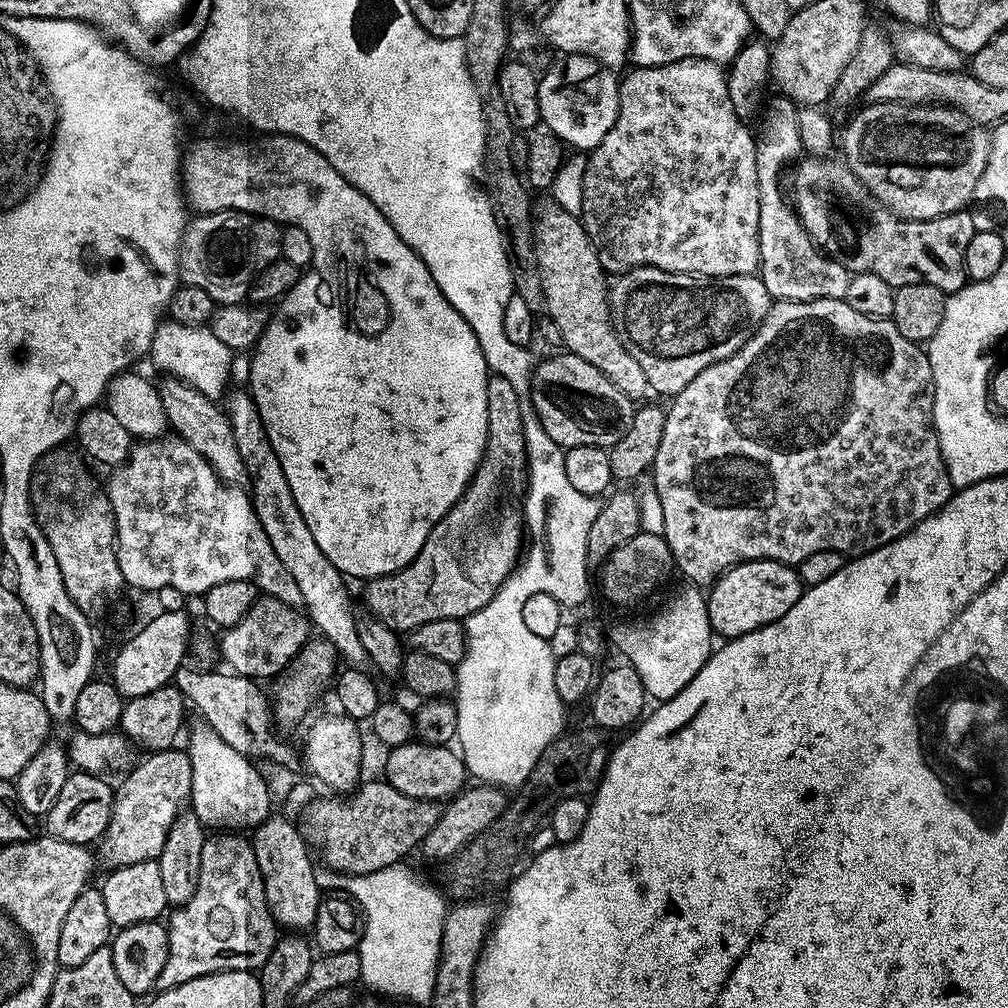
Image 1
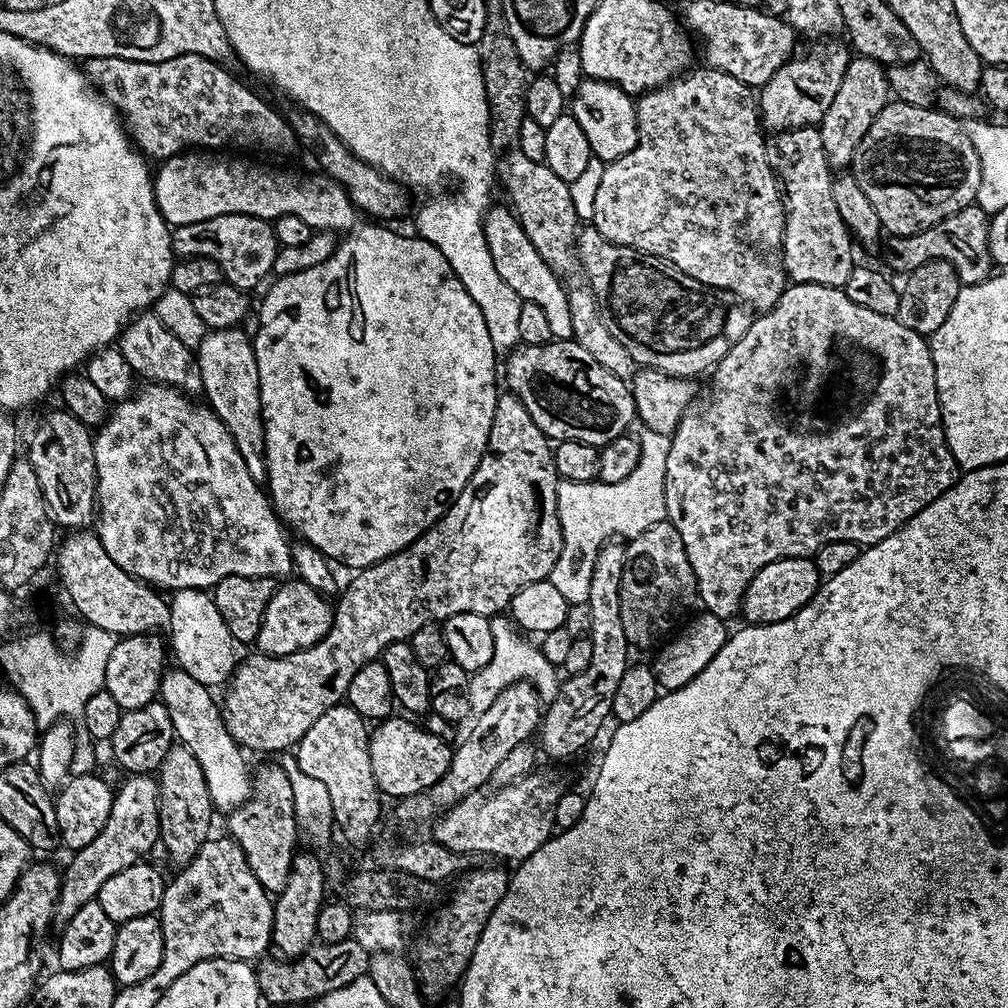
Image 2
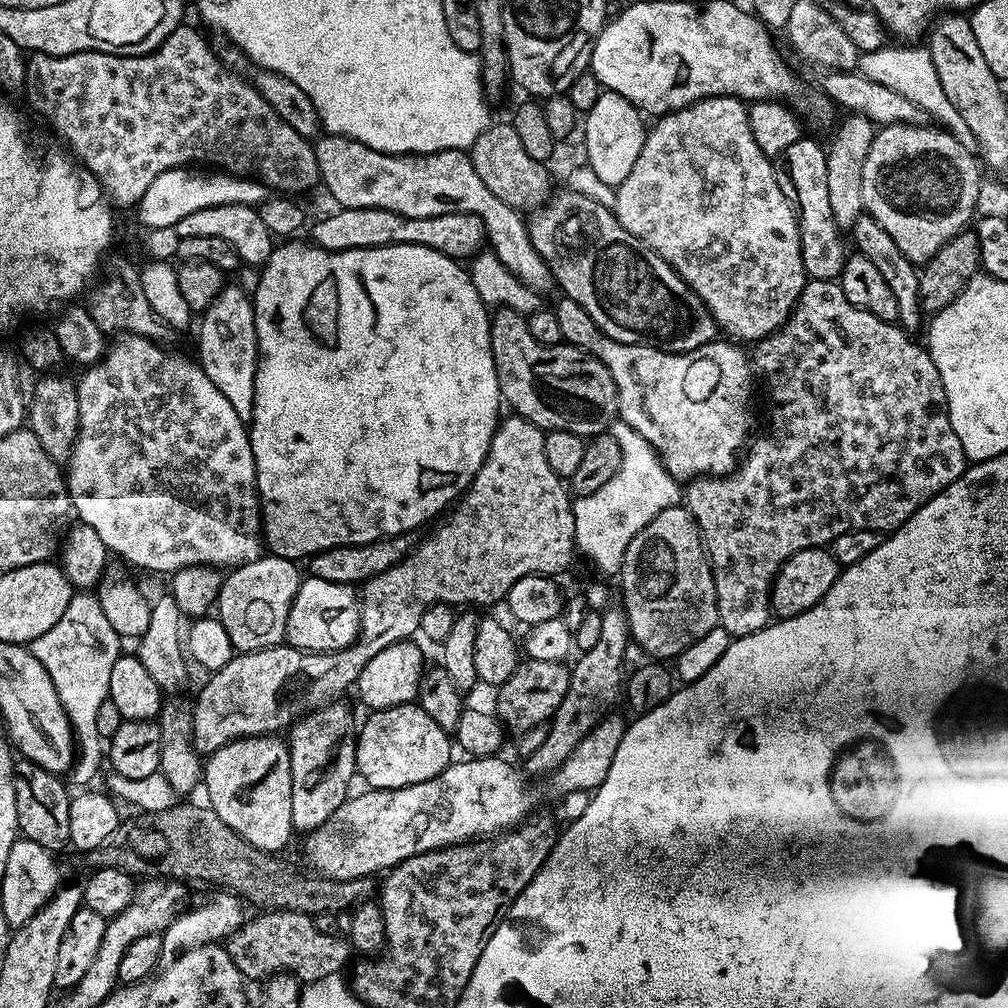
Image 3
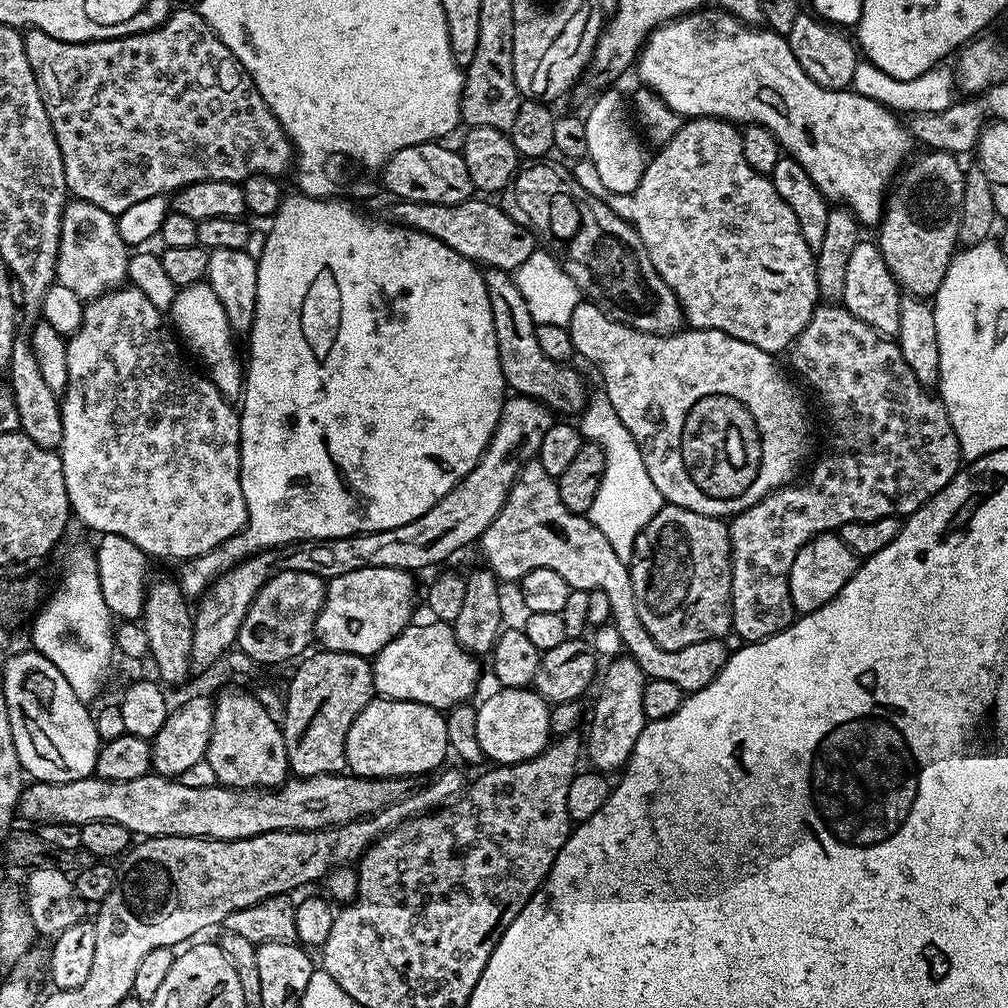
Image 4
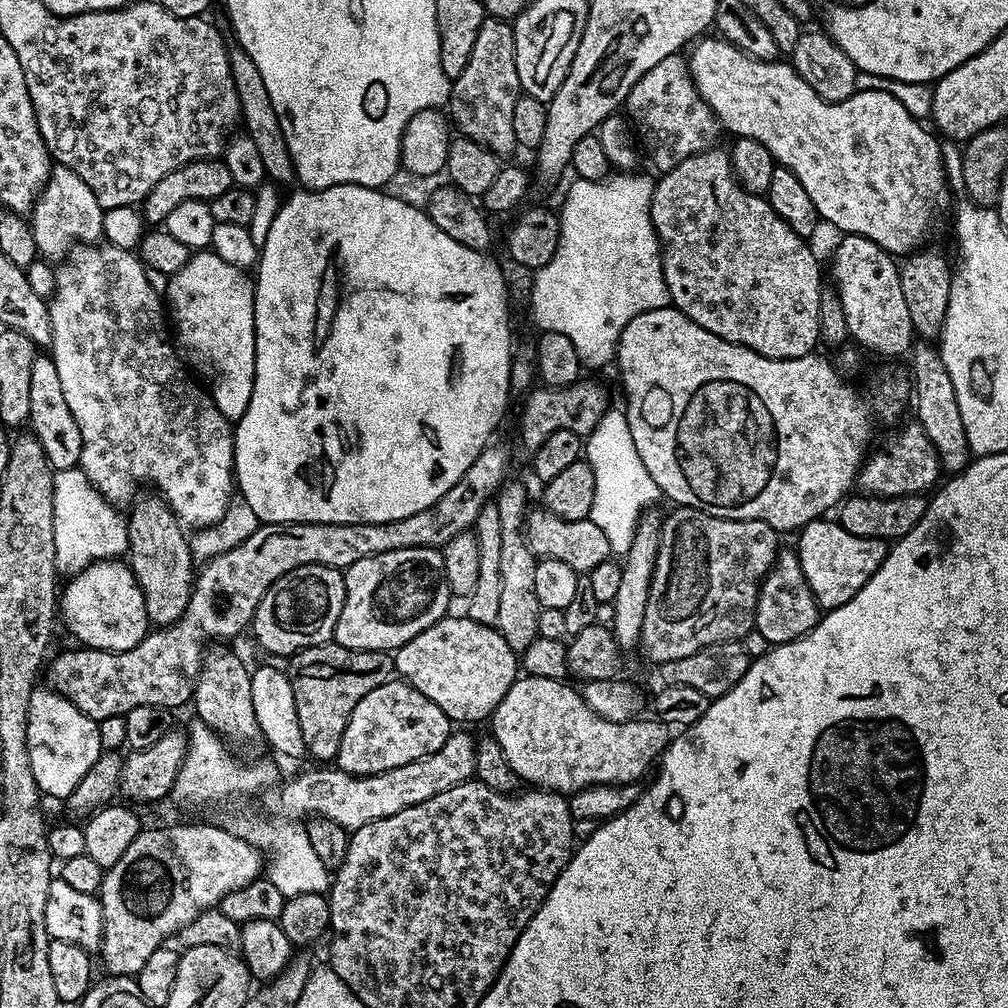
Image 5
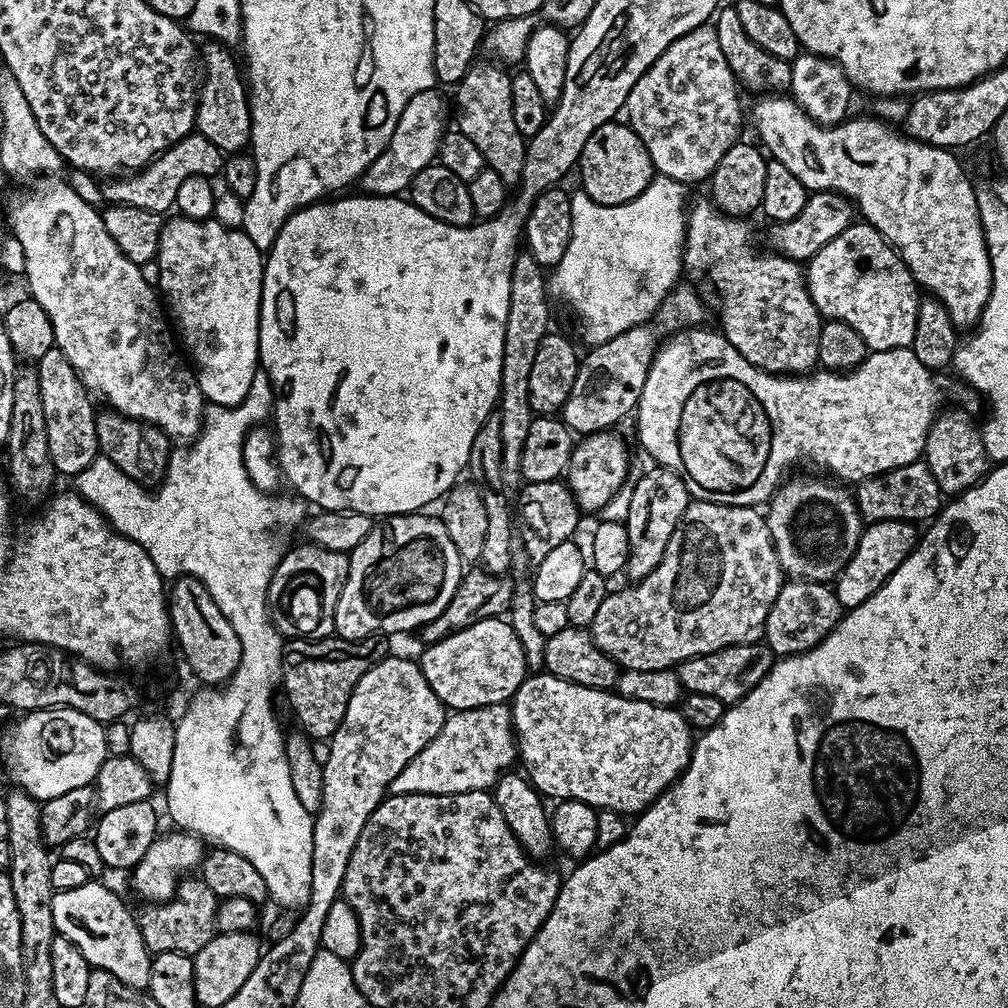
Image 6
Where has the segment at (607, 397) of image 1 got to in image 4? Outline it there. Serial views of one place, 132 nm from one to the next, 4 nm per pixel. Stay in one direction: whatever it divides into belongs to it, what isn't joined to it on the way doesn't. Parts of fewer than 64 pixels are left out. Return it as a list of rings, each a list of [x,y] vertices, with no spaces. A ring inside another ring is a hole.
[[[485,267],[483,274],[486,294],[490,298],[490,314],[494,314],[494,338],[498,342],[498,362],[502,366],[505,385],[515,395],[528,396],[546,405],[553,414],[560,415],[561,412],[564,418],[579,417],[588,404],[590,388],[571,368],[571,363],[555,364],[542,354],[542,346],[538,346],[536,337],[537,324],[532,320],[530,306],[526,306],[526,298],[522,298],[522,290],[518,290],[513,273]]]

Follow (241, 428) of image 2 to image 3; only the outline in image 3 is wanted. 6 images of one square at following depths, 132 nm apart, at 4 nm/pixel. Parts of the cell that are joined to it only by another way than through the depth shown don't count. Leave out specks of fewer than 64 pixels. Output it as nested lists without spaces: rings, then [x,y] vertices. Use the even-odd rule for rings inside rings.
[[[232,282],[225,283],[224,289],[210,302],[210,306],[204,309],[200,320],[200,337],[196,340],[196,352],[200,369],[218,386],[218,390],[234,406],[238,418],[245,422],[252,419],[252,407],[254,406],[254,378],[256,377],[256,361],[260,359],[258,350],[258,338],[256,337],[256,306],[251,295],[248,296]]]

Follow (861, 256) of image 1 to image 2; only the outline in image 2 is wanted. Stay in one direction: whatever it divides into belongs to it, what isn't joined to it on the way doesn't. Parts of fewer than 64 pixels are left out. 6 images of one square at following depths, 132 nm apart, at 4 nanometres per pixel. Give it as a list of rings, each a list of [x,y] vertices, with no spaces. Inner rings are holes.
[[[967,204],[962,210],[950,214],[942,222],[922,230],[918,234],[909,236],[892,236],[889,244],[883,245],[884,260],[899,274],[907,274],[918,270],[928,262],[945,260],[954,266],[961,285],[980,284],[993,275],[994,265],[992,252],[988,249],[988,221],[989,213],[985,212],[979,204]]]

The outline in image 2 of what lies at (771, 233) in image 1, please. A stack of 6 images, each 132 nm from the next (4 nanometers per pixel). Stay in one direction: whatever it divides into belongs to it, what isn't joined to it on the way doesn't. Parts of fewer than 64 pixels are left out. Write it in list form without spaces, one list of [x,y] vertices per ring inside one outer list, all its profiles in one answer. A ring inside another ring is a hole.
[[[819,127],[811,128],[791,128],[785,132],[772,132],[767,137],[764,149],[766,158],[770,162],[772,172],[776,176],[776,183],[780,186],[780,195],[784,202],[784,237],[782,238],[782,250],[784,251],[784,275],[793,284],[817,284],[818,286],[830,286],[831,288],[843,288],[846,278],[850,278],[854,261],[852,261],[852,248],[854,249],[854,237],[842,222],[838,215],[838,206],[834,206],[834,194],[832,193],[833,169],[828,166],[828,159],[822,150],[822,134]]]

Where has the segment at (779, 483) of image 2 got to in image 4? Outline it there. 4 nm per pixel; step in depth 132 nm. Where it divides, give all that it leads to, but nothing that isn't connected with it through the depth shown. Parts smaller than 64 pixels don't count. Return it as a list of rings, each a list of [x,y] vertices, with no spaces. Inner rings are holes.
[[[824,302],[812,311],[810,322],[792,344],[790,355],[792,355],[793,368],[791,371],[801,381],[804,379],[816,391],[816,396],[820,399],[821,406],[824,407],[824,416],[828,419],[828,453],[813,466],[812,477],[805,484],[797,483],[795,486],[785,486],[776,492],[771,492],[769,496],[762,498],[762,502],[750,506],[750,510],[731,517],[728,524],[730,546],[732,547],[732,632],[740,635],[741,641],[749,644],[756,644],[759,640],[765,640],[786,630],[793,620],[797,619],[798,613],[790,598],[790,566],[794,566],[794,558],[798,558],[798,550],[802,550],[806,542],[810,542],[822,532],[835,533],[843,524],[849,524],[855,520],[877,520],[887,516],[910,517],[930,498],[934,498],[938,490],[946,487],[962,467],[958,434],[954,434],[954,426],[950,422],[944,401],[939,395],[932,393],[931,396],[928,393],[931,391],[925,385],[920,384],[918,378],[914,378],[914,370],[906,366],[906,358],[902,358],[902,350],[896,345],[895,339],[880,335],[870,326],[866,326],[866,322],[854,318],[854,314],[850,314],[848,309],[839,303]]]

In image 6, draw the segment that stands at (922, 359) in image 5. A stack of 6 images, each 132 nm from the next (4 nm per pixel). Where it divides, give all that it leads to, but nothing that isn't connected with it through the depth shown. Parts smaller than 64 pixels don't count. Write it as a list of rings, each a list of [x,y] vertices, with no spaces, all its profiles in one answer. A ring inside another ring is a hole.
[[[960,410],[941,411],[930,426],[924,443],[922,459],[928,465],[930,474],[934,474],[934,482],[938,482],[941,493],[948,498],[955,498],[968,488],[973,488],[990,470],[986,446],[982,442],[982,431],[977,421],[975,424],[972,420],[975,419],[971,415]]]

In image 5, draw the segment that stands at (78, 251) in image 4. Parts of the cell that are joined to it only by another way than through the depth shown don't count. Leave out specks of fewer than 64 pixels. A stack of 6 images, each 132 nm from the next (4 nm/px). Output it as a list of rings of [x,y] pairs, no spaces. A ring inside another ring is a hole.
[[[53,167],[30,213],[32,237],[37,253],[45,261],[60,262],[76,245],[95,245],[104,235],[104,214],[105,209],[101,208],[98,198],[94,198],[94,190],[90,190],[90,186],[86,186],[86,182],[82,182],[82,178],[74,174],[74,170]]]

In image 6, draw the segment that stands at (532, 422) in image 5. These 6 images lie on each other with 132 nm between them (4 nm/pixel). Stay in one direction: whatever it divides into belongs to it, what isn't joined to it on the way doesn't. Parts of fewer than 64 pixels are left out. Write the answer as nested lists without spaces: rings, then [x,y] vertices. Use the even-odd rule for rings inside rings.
[[[651,323],[639,324],[622,334],[612,336],[610,342],[589,347],[588,353],[583,353],[580,369],[574,378],[574,386],[570,390],[570,398],[566,398],[562,409],[564,425],[574,434],[591,434],[615,429],[619,420],[624,420],[636,411],[636,404],[640,401],[642,386],[646,386],[646,374],[656,356],[658,339]]]

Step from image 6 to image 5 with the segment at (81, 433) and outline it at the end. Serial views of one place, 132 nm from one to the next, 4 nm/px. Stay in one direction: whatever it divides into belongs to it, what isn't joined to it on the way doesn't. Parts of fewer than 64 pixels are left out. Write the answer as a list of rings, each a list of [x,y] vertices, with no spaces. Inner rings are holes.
[[[37,355],[34,366],[30,366],[30,431],[42,442],[42,450],[56,472],[77,467],[82,454],[82,434],[78,434],[78,422],[66,406],[62,394],[62,382],[58,378],[58,366],[54,366],[51,355]]]

